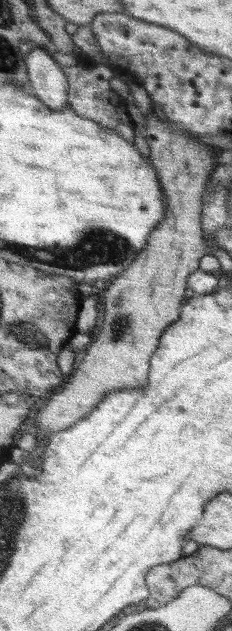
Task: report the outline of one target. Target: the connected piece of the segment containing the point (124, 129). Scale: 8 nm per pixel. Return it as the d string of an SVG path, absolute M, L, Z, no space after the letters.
M78 63L77 66L64 66L61 70L64 72L69 83L69 88L67 89L69 107L76 113L81 114L82 117L95 121L104 129L113 129L120 137L124 137L126 141L129 141L129 143L134 143L134 129L130 125L130 117L126 113L126 105L110 89L108 79L104 79L104 77L113 77L112 71L106 69L104 64L96 64L94 69L92 67L88 69L88 67L82 67L82 63Z

